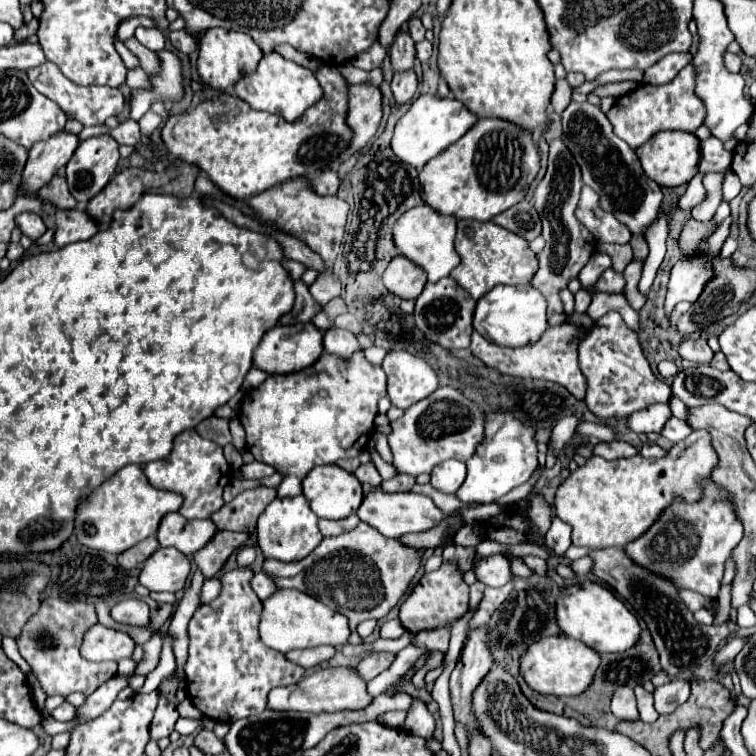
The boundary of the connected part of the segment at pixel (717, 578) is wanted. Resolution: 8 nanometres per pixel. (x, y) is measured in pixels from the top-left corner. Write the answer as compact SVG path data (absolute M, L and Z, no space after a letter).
M702 479L702 499L696 503L684 503L684 499L674 499L672 507L666 507L660 513L656 525L652 525L646 535L634 539L624 547L628 559L638 567L644 567L662 579L668 579L672 585L682 589L692 589L710 599L706 607L714 617L718 615L718 589L722 585L724 563L732 555L734 547L742 539L742 525L732 511L728 501L728 491L716 487L712 479Z

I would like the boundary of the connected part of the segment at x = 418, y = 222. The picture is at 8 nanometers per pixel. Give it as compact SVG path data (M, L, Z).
M420 205L406 211L394 225L394 245L398 253L418 263L426 271L428 281L440 281L448 277L456 265L460 265L460 257L456 255L454 249L454 235L456 235L456 219L440 215L428 205Z

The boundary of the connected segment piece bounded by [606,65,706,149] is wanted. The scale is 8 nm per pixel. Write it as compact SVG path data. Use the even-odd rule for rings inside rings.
M686 65L670 83L666 85L648 85L642 83L634 91L622 95L616 99L612 109L606 113L610 123L614 125L614 133L624 139L632 149L638 149L642 143L646 143L652 135L664 129L676 129L676 131L688 131L694 133L706 117L704 103L694 93L694 69L692 65Z

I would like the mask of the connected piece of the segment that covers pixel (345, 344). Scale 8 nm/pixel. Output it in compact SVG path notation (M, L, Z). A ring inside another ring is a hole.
M332 327L324 333L324 351L330 355L338 355L340 359L348 361L356 351L360 351L360 343L356 339L354 333L346 331L346 329L338 329Z

